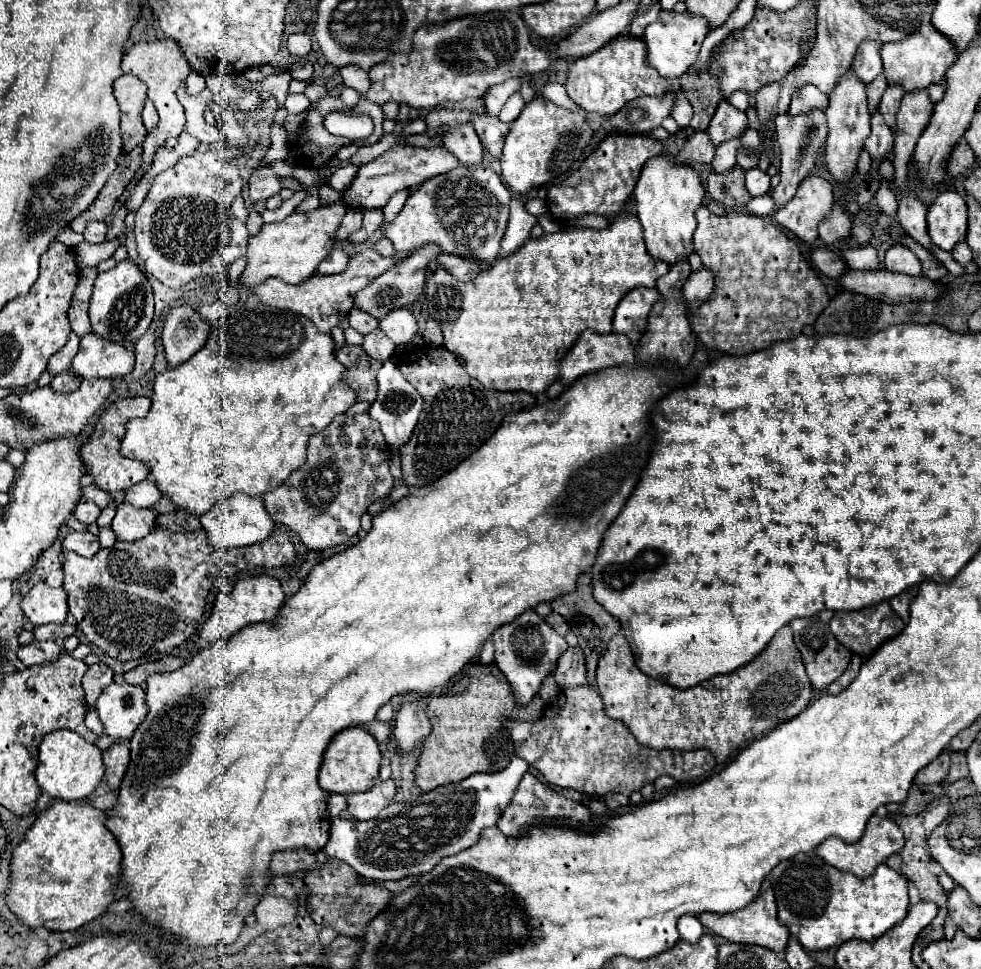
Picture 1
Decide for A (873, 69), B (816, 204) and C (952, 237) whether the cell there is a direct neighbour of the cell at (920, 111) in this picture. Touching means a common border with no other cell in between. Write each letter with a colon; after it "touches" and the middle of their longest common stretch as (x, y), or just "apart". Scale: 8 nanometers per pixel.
A: apart
B: apart
C: apart

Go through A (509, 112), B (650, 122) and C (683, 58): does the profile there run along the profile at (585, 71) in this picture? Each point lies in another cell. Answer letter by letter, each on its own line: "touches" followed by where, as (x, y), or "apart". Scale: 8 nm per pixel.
A: apart
B: touches (636, 98)
C: touches (648, 64)

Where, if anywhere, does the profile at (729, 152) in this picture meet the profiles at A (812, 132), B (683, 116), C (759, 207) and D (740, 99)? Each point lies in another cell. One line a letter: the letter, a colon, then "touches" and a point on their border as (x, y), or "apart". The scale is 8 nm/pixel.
A: apart
B: apart
C: apart
D: apart

